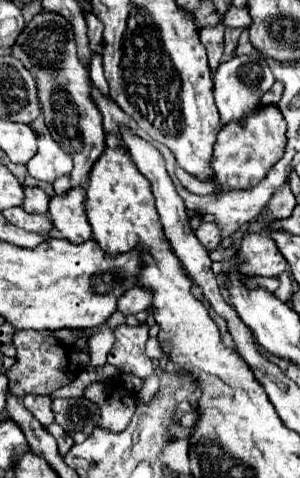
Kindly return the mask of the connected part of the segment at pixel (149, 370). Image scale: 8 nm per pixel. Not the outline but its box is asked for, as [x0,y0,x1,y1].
[108,324,156,380]

